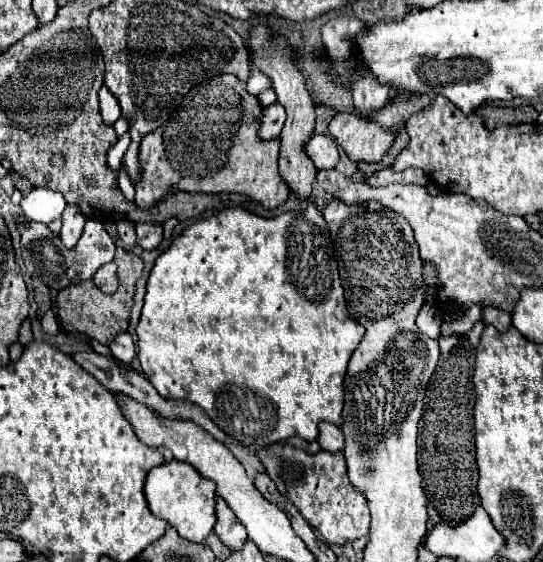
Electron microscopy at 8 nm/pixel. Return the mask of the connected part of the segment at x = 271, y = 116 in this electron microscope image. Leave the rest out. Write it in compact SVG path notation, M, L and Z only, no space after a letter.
M267 90L263 94L259 94L259 100L263 104L263 118L261 118L261 130L259 136L261 138L279 138L283 124L287 120L287 114L283 110L283 106L275 100L275 92Z

